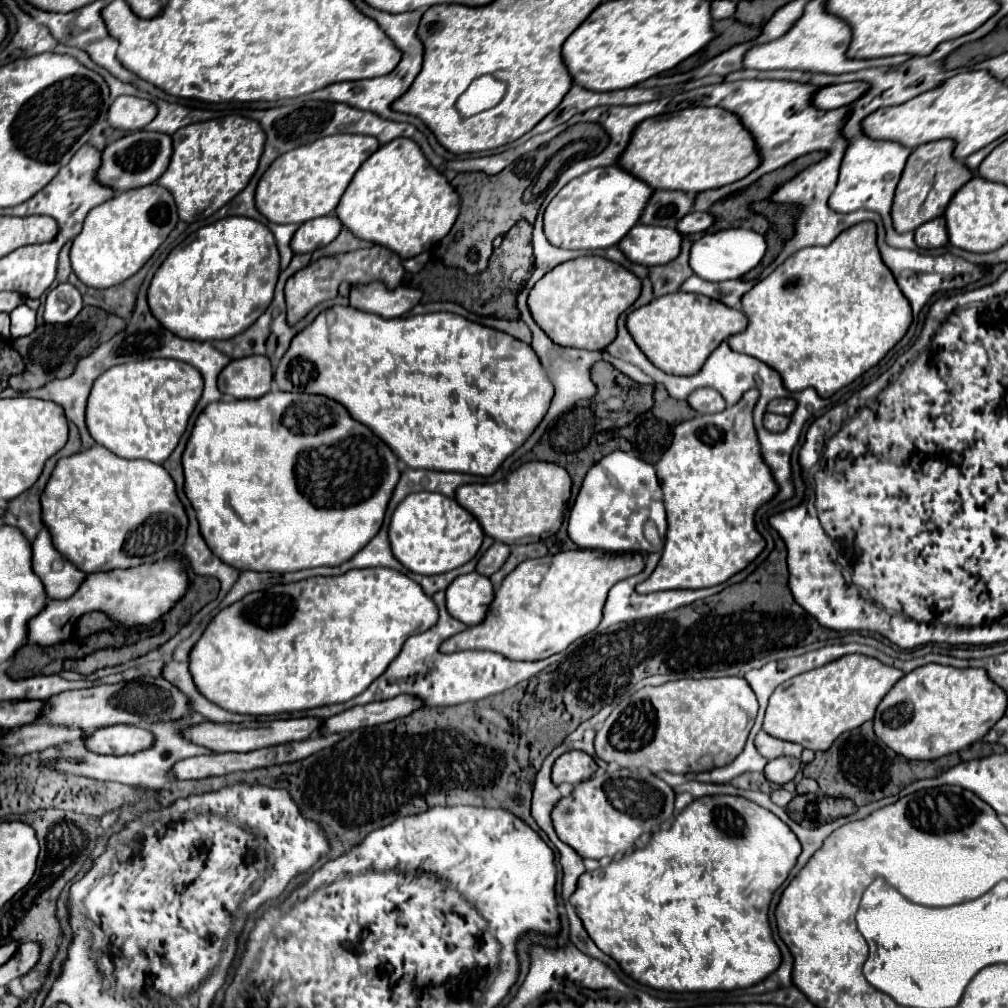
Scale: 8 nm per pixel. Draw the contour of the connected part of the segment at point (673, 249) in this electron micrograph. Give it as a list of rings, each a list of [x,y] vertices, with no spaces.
[[[636,224],[618,244],[630,262],[658,266],[674,260],[680,252],[682,236],[674,228]]]

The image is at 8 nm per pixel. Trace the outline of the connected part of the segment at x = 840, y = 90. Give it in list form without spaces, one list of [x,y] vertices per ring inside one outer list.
[[[848,82],[848,84],[834,84],[818,88],[812,96],[812,104],[820,110],[834,110],[842,106],[850,106],[856,102],[870,86],[866,82]]]

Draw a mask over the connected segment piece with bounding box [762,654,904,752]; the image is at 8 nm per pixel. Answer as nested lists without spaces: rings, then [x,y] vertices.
[[[848,654],[848,656],[842,656],[842,658],[832,660],[832,662],[824,664],[824,666],[820,666],[820,668],[814,668],[810,672],[798,674],[798,676],[790,678],[786,684],[780,684],[774,690],[774,694],[770,696],[762,730],[768,732],[774,738],[782,738],[782,740],[788,740],[788,742],[796,742],[796,744],[803,747],[803,750],[809,748],[816,752],[816,750],[830,748],[832,742],[842,732],[854,730],[860,724],[872,720],[874,718],[874,710],[880,704],[880,700],[884,698],[884,694],[902,676],[904,676],[904,672],[900,672],[896,668],[890,668],[890,666],[884,666],[876,658],[870,658],[870,656],[864,656],[864,654]]]

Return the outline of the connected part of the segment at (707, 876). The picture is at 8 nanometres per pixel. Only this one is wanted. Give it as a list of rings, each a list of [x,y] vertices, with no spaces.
[[[702,796],[690,802],[674,820],[674,826],[668,830],[660,830],[652,834],[650,844],[646,848],[638,848],[632,854],[612,860],[606,868],[598,868],[594,872],[584,872],[578,878],[576,892],[572,894],[570,902],[582,920],[588,936],[594,940],[594,944],[604,952],[614,956],[619,966],[636,982],[646,984],[650,988],[658,990],[670,990],[670,992],[706,992],[706,990],[734,990],[734,988],[746,988],[760,980],[764,980],[768,974],[772,974],[780,966],[780,950],[776,942],[772,940],[770,924],[768,924],[768,904],[774,894],[774,890],[788,878],[788,872],[796,864],[796,858],[800,856],[800,844],[794,832],[770,810],[758,806],[756,802],[750,802],[742,796]]]

